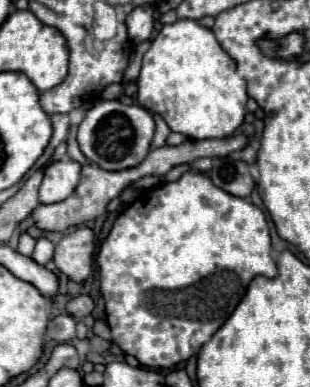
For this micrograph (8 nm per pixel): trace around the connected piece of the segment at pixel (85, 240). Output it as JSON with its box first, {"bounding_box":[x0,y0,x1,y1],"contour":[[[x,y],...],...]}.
{"bounding_box":[55,228,95,282],"contour":[[[77,228],[63,236],[55,246],[55,264],[75,282],[83,282],[93,272],[95,232],[91,228]]]}

